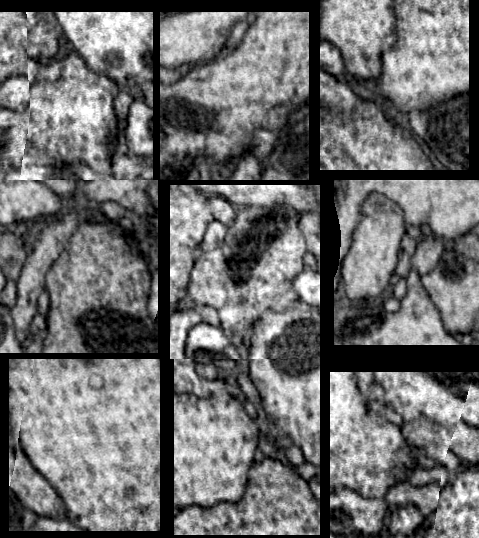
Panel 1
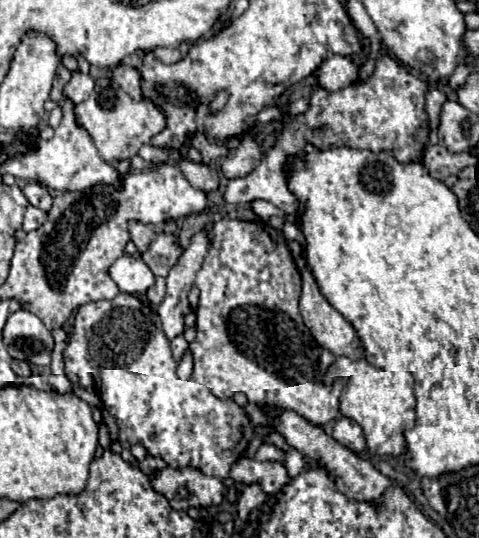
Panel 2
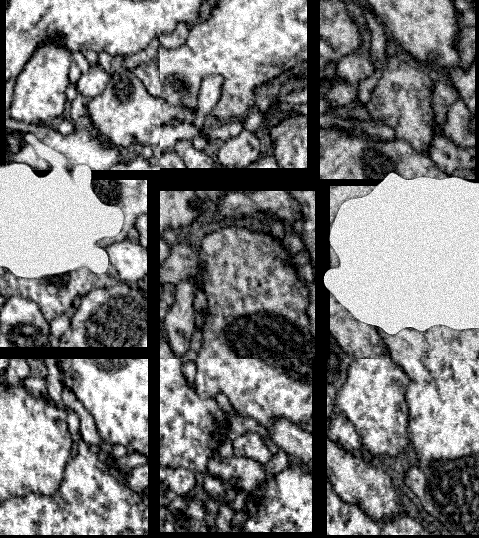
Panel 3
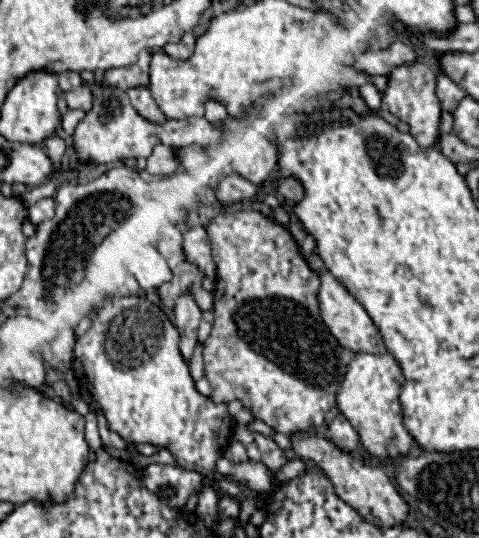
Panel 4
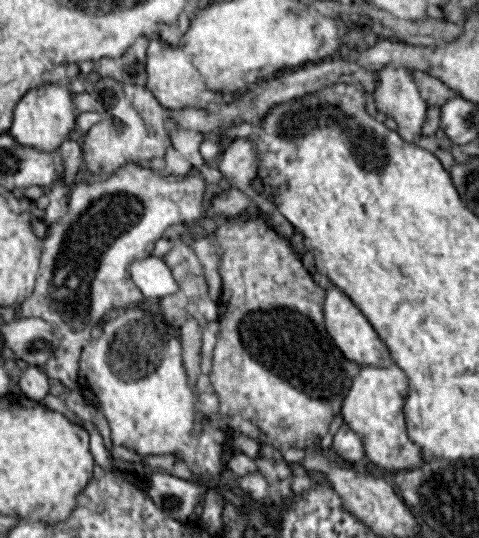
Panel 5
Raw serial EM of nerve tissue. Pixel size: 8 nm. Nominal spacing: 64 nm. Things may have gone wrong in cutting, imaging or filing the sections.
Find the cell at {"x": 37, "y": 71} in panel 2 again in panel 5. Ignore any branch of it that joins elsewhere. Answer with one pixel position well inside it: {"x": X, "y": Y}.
{"x": 44, "y": 119}

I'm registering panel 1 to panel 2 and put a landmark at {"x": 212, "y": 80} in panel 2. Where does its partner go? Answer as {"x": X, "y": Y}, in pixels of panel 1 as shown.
{"x": 213, "y": 100}

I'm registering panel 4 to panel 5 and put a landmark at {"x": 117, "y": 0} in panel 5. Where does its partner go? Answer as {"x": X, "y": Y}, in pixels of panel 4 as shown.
{"x": 121, "y": 12}

